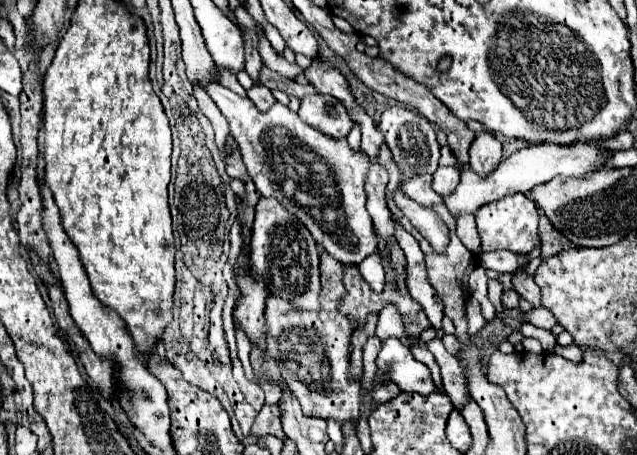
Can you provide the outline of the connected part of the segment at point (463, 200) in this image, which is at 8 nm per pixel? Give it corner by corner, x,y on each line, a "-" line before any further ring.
540,143
540,145
530,145
524,147
516,153
512,153
508,159
504,159
490,175
482,177
478,173
474,173
472,169
464,167
460,171
460,183
458,187
444,197
444,205
448,207
452,217
460,217
462,213
476,213
482,205
492,203
492,201
500,201
506,195
512,193
528,193
534,185
546,183
556,175
590,175
592,171
596,171
596,167
602,165
604,161
604,151
596,149
596,145
572,145
572,147
562,147
562,145
550,145
550,143

